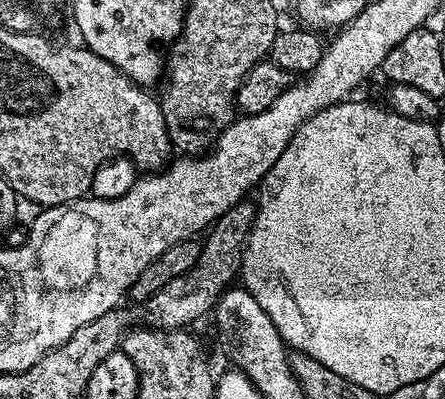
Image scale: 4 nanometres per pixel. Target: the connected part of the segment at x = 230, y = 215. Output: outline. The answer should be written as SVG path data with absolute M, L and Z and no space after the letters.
M243 201L232 205L205 232L202 252L196 257L196 265L180 277L172 277L164 289L157 291L151 299L145 300L141 322L148 327L157 327L159 331L177 331L189 328L189 323L202 319L213 312L218 298L239 278L242 258L246 252L246 242L250 236L250 227L254 223L255 204Z

